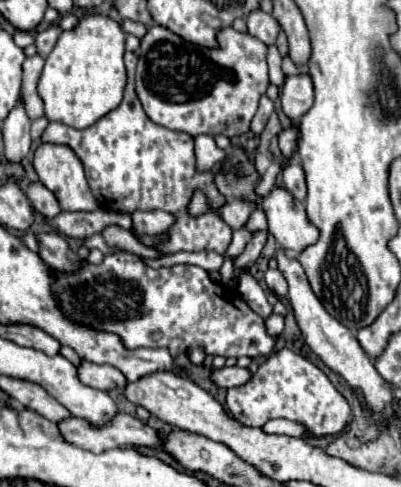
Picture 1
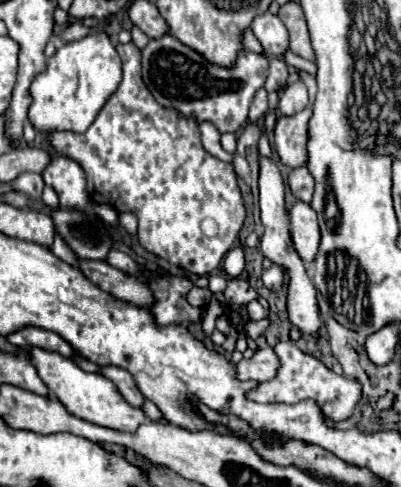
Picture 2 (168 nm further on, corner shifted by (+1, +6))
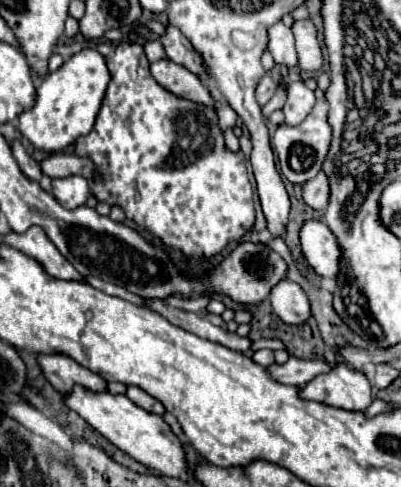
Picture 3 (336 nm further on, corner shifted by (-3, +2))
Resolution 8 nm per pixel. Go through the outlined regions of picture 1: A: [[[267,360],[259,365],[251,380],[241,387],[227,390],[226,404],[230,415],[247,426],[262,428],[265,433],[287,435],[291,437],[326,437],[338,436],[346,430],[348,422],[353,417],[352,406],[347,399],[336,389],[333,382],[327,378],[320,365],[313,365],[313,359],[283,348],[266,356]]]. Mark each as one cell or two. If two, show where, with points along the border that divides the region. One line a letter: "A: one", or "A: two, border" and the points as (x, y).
A: two, border (262, 427), (271, 418), (283, 417), (300, 422), (314, 435)

